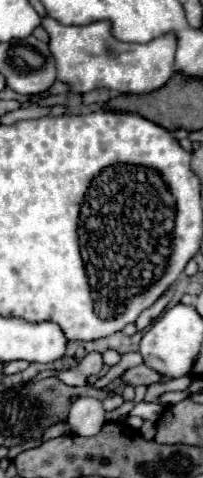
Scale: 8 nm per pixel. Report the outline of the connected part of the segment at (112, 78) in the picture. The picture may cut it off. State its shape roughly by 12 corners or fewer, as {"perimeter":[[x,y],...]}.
{"perimeter":[[45,16],[57,80],[75,94],[149,94],[173,76],[173,34]]}

